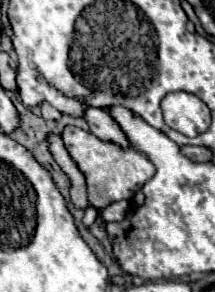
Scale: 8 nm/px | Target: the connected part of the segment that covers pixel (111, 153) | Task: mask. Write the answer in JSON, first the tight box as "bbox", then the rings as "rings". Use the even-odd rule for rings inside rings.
{"bbox":[62,127,156,209],"rings":[[[66,127],[62,131],[62,141],[70,157],[76,161],[78,169],[84,173],[88,185],[88,199],[96,209],[104,209],[114,201],[132,199],[138,187],[142,187],[144,181],[148,181],[156,171],[144,153],[136,149],[122,149],[114,143],[104,143],[92,133],[82,131],[78,127]]]}

